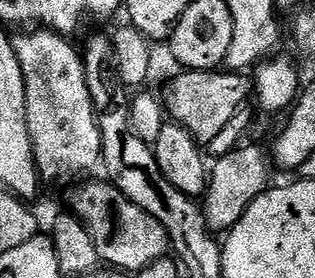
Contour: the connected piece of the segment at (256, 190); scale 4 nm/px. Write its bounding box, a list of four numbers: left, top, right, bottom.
[202,144,270,232]

